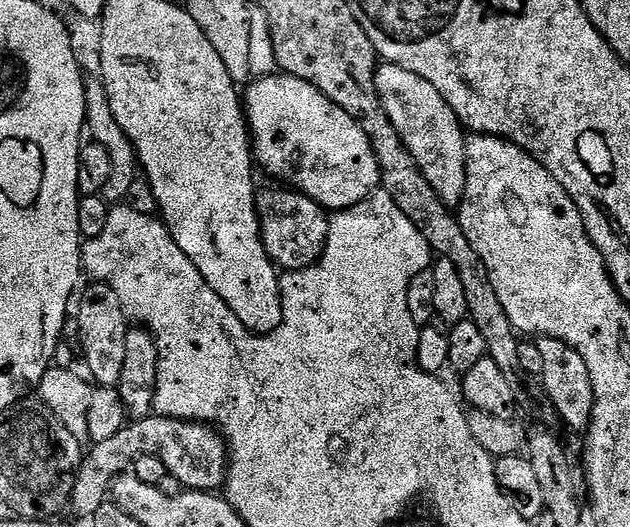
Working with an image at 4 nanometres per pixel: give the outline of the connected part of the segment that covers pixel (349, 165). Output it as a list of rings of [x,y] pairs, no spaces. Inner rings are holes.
[[[280,75],[265,77],[257,81],[243,97],[243,108],[247,114],[251,140],[255,146],[255,157],[273,173],[290,181],[294,190],[300,191],[313,201],[318,201],[326,211],[353,211],[373,192],[383,185],[381,160],[373,147],[365,127],[348,111],[339,107],[327,95],[323,95],[311,83],[298,77]]]

